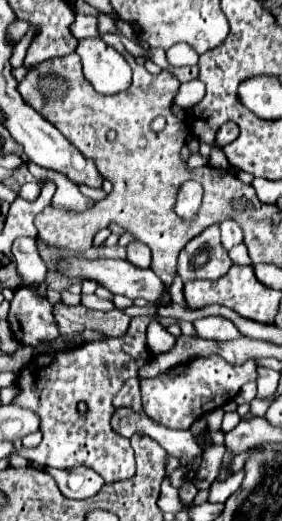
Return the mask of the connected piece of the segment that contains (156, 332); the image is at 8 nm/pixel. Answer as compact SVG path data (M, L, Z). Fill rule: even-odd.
M152 321L152 323L148 325L148 333L146 333L146 337L148 337L148 345L150 345L152 355L166 353L166 351L170 351L170 349L174 347L174 343L176 343L174 335L170 335L168 329L162 327L162 325L156 323L156 321Z

